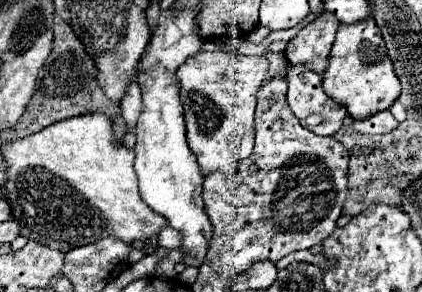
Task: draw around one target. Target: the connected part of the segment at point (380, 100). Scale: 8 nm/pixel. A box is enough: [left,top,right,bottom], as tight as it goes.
[323,18,401,120]

